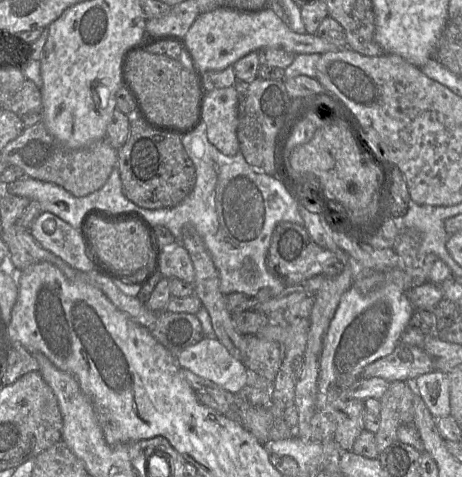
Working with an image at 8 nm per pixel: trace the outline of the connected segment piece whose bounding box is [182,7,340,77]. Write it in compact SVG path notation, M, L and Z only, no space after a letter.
M217 8L200 14L182 38L197 75L207 71L221 71L233 66L236 61L262 48L281 48L298 54L323 54L338 51L333 44L313 34L293 32L270 8L257 12L243 12L230 8Z

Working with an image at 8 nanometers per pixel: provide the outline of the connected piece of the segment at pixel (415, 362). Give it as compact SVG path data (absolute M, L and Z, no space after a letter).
M399 342L391 354L367 365L361 377L407 381L434 370L433 360L423 347Z

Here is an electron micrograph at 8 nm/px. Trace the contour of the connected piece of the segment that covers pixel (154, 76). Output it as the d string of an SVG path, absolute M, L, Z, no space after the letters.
M136 51L129 54L125 77L136 94L143 113L152 121L177 127L190 126L197 117L198 87L194 75L179 60Z

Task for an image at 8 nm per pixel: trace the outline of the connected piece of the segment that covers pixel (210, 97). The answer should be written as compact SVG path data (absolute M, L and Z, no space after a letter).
M234 86L219 88L207 92L203 102L202 122L206 125L208 141L226 156L234 156L239 152L237 138L238 127L238 95Z

